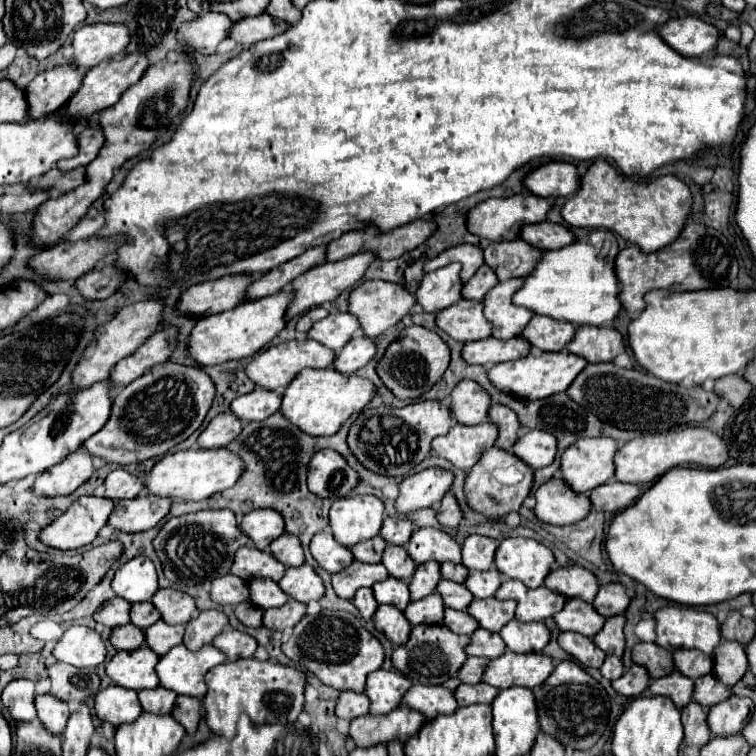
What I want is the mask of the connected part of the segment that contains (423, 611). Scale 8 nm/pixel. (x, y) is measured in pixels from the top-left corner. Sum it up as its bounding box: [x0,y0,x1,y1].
[403,593,445,625]

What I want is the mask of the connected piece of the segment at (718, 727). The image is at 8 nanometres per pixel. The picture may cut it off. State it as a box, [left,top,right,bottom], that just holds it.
[707,695,753,735]

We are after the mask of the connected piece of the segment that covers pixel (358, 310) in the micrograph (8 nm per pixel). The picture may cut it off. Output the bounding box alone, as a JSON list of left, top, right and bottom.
[349,281,417,337]

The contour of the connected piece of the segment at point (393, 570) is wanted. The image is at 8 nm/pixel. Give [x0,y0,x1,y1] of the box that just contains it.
[381,545,417,581]

